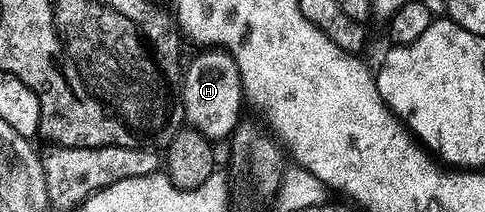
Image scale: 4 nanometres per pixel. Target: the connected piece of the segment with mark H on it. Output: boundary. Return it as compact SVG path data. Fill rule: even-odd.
M210 48L200 54L192 63L187 63L182 74L182 97L184 100L184 116L187 125L200 133L203 138L209 140L224 140L231 135L232 131L240 125L242 115L240 106L245 105L244 89L240 83L238 64L228 54L219 48Z

